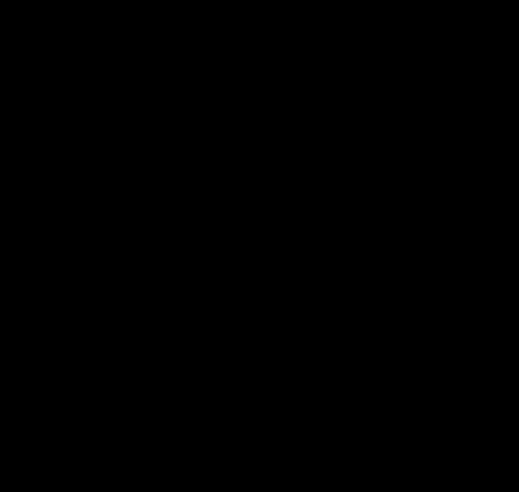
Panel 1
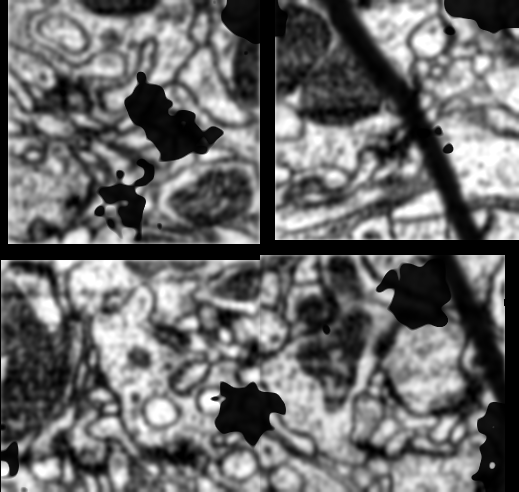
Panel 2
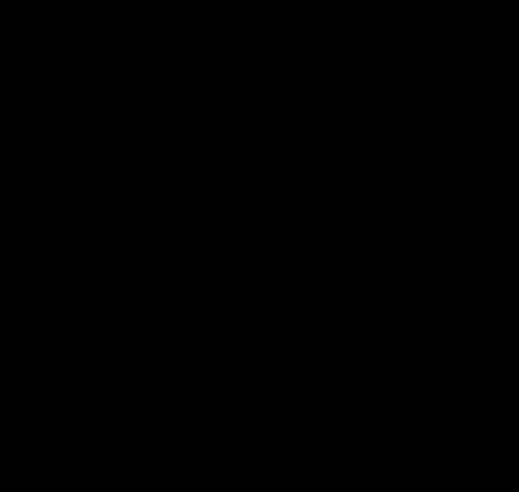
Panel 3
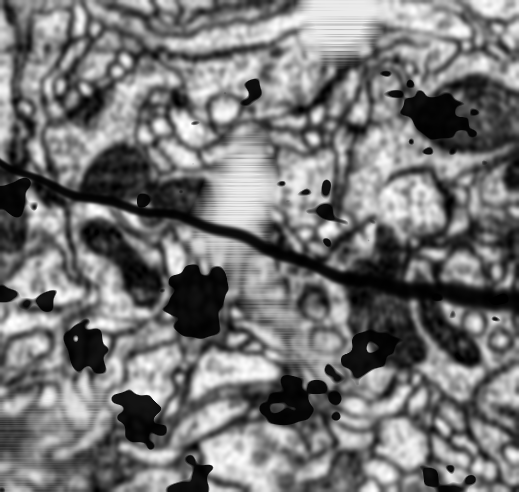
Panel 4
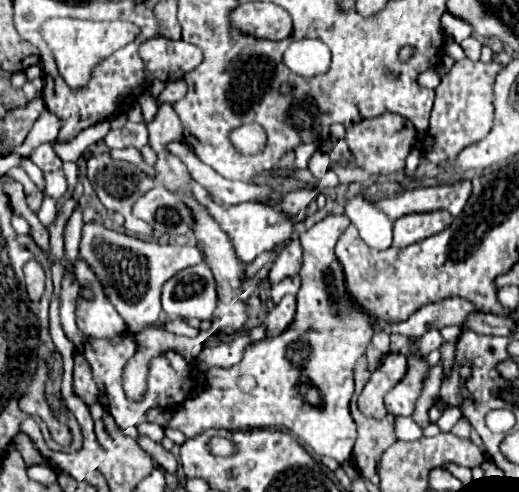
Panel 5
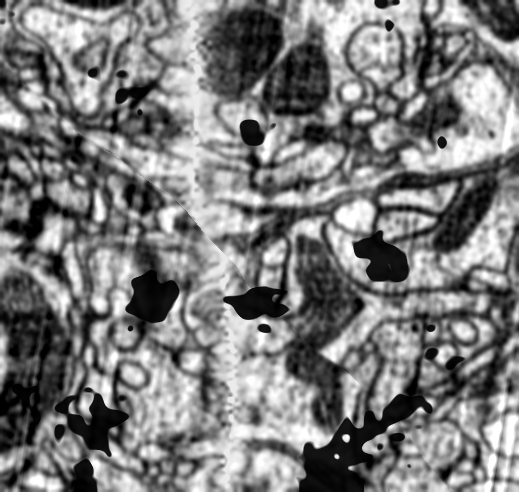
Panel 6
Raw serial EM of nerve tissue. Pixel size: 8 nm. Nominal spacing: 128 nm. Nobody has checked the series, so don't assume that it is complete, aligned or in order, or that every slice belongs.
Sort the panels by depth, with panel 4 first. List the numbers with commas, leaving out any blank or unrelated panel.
4, 5, 6, 2

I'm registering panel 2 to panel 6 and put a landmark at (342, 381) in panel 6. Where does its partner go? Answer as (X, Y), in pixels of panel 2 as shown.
(341, 372)

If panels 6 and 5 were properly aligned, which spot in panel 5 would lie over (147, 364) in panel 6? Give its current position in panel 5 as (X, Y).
(128, 354)

